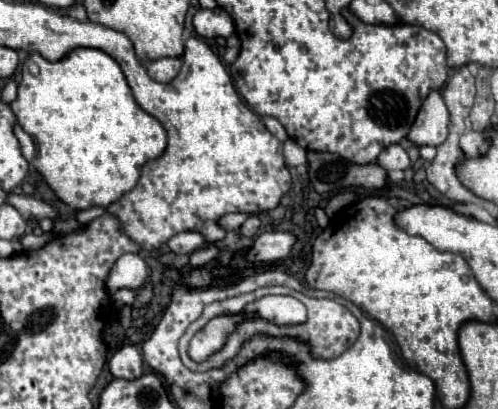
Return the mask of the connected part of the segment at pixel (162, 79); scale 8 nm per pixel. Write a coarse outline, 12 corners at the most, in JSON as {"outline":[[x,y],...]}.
{"outline":[[179,57],[151,61],[147,73],[159,83],[169,83],[181,69]]}

